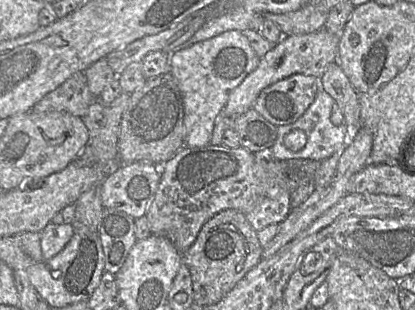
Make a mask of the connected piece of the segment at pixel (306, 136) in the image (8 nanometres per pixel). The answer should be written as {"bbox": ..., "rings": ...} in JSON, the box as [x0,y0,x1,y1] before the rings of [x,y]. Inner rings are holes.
{"bbox":[268,79,349,161],"rings":[[[319,79],[317,89],[315,100],[296,122],[278,127],[277,139],[268,152],[270,156],[280,161],[294,159],[322,161],[336,152],[343,153],[349,139],[349,130],[345,123],[335,126],[331,122],[335,100],[324,90]]]}

